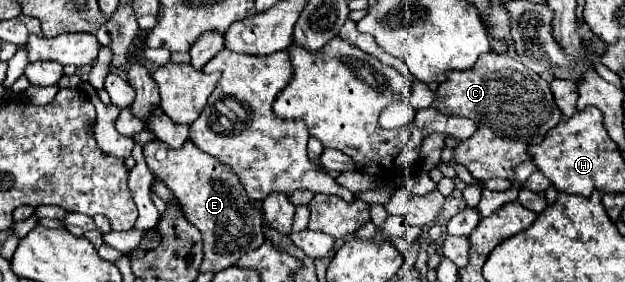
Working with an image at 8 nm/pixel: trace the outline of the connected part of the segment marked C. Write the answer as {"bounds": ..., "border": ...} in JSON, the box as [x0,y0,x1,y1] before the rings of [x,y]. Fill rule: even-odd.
{"bounds":[434,52,562,180],"border":[[[486,52],[474,68],[446,74],[446,82],[438,86],[434,108],[444,114],[460,114],[476,120],[478,130],[472,138],[454,148],[456,160],[468,168],[478,180],[506,178],[514,180],[514,168],[530,160],[528,146],[540,144],[550,128],[562,120],[562,112],[554,102],[554,94],[546,80],[534,70],[522,66],[512,54]]]}

